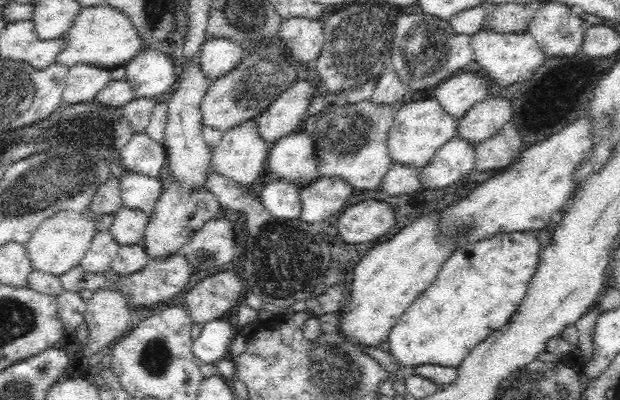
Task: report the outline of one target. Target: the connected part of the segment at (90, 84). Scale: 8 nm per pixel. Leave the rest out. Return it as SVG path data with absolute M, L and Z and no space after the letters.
M85 62L73 64L65 80L62 105L74 105L92 100L104 87L108 86L110 70Z

